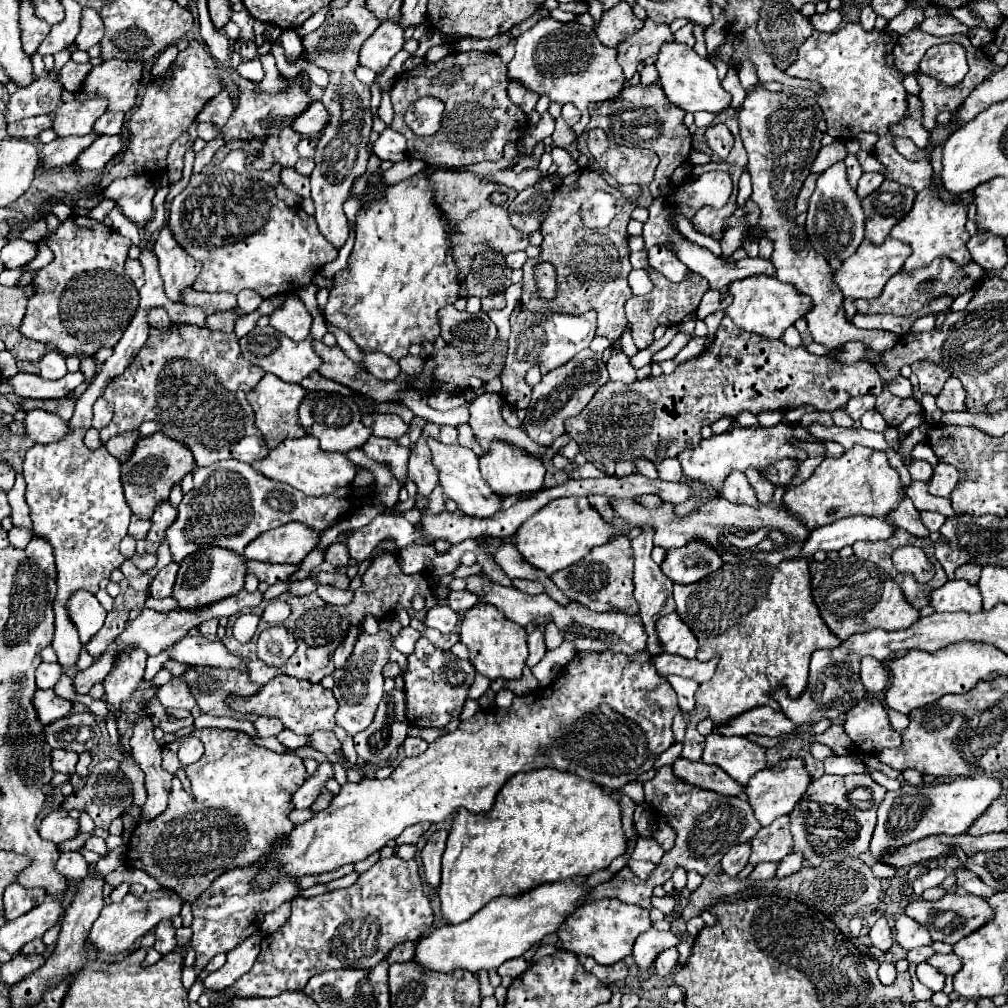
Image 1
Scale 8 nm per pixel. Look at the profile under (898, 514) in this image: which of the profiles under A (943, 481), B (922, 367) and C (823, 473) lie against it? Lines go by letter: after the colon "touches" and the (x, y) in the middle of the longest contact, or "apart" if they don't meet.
A: apart
B: apart
C: touches (895, 507)

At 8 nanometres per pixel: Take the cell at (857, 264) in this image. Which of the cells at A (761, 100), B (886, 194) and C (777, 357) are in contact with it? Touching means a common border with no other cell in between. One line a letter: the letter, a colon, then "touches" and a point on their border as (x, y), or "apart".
A: touches (837, 285)
B: touches (875, 243)
C: apart

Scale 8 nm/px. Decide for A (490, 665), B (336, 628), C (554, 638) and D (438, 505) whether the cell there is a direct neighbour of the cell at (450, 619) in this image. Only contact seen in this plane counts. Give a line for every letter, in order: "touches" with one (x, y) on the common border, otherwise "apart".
A: touches (459, 621)
B: touches (430, 609)
C: apart
D: apart

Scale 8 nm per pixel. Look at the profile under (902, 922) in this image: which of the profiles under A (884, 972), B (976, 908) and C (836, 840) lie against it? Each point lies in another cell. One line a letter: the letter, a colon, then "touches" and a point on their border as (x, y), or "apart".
A: apart
B: touches (920, 924)
C: apart

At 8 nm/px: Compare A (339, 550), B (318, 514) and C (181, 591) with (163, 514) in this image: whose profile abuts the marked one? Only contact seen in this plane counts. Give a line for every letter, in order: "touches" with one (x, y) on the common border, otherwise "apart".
A: apart
B: touches (171, 523)
C: apart

